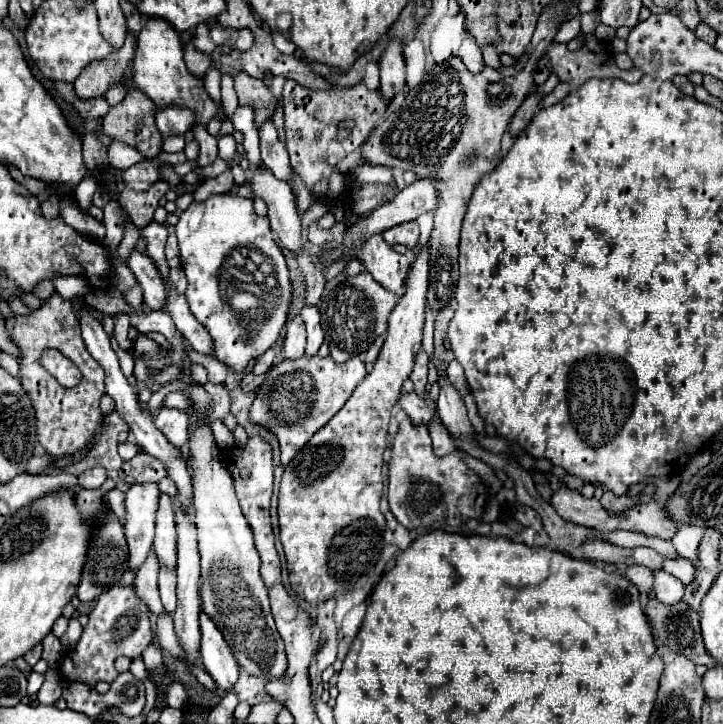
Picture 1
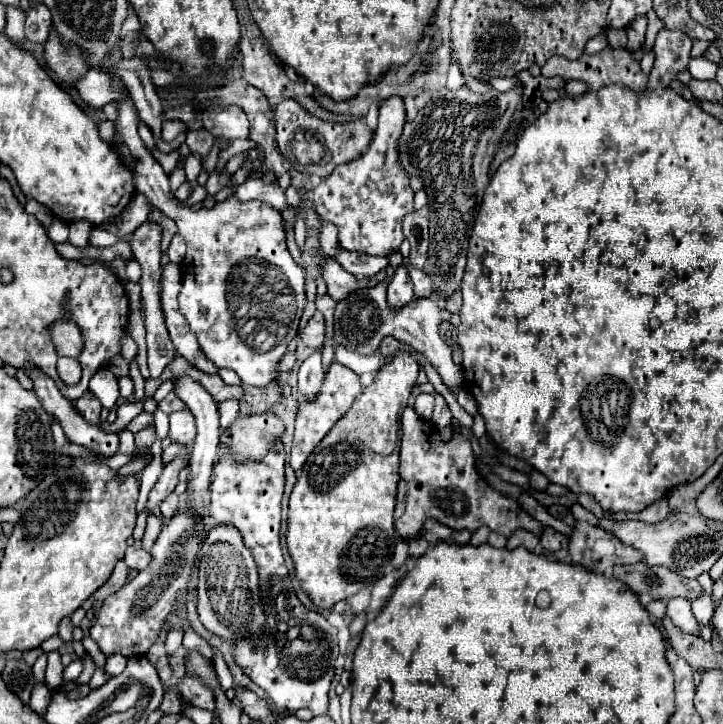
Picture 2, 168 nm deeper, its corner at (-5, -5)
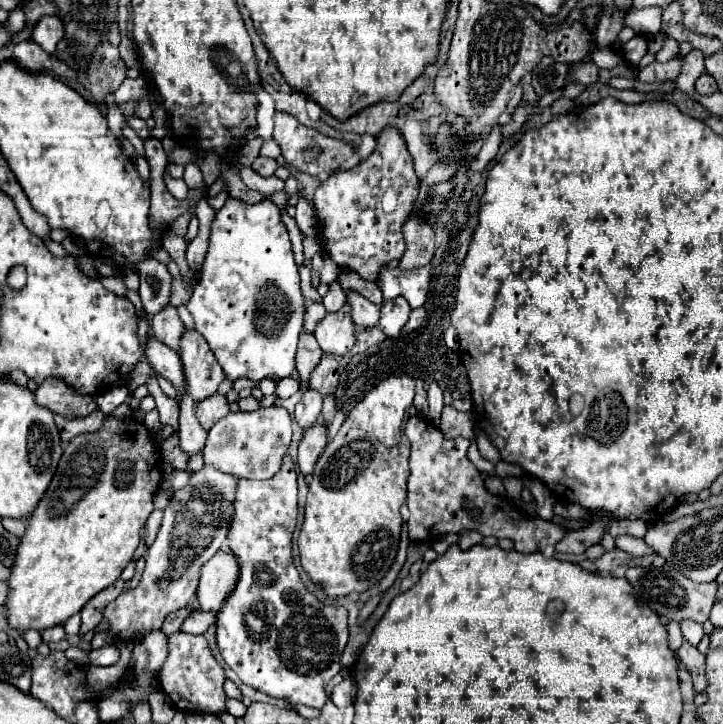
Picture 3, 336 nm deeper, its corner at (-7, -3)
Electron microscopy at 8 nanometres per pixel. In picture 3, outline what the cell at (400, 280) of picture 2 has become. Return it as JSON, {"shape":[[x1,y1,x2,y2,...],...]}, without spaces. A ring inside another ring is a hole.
{"shape":[[396,297,396,299,384,301,380,305,380,321,378,321,378,327,388,337,396,337,400,333,400,329,406,325,410,311,412,311,412,307,410,307,410,303,404,297]]}

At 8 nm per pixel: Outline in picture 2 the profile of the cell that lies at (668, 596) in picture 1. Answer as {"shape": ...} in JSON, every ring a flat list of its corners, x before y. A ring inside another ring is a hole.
{"shape":[[676,597,676,599,670,599,666,605,668,605,668,615,670,615,672,623,674,623,682,633,700,637,700,635,698,635,696,619,694,619,692,609,690,609,690,601]]}

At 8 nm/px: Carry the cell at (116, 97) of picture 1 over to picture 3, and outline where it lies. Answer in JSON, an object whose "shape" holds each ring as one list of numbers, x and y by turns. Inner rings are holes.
{"shape":[[228,197,226,205,216,211,212,221,208,251,202,269,198,271,198,283,186,303,186,309,194,317,196,331,206,337,212,353,226,373,226,379,218,388,221,394,227,395,232,381,238,377,248,377,252,381,264,377,284,379,296,371,294,353,304,325,304,307,298,267,294,263,288,229,280,219,280,209,270,199,250,205,246,201]]}

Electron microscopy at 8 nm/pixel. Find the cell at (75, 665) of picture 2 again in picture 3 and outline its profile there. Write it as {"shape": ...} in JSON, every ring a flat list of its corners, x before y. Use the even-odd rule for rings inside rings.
{"shape":[[104,645,100,649,90,651,90,665,110,667,120,661,120,649,116,645]]}

